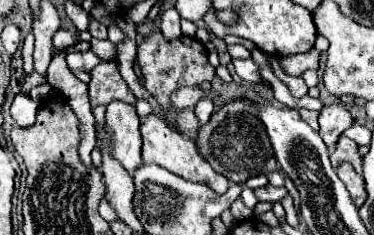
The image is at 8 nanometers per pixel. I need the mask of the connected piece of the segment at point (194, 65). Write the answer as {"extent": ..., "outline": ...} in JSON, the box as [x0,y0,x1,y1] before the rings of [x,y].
{"extent":[137,26,215,138],"outline":[[[155,26],[153,32],[143,36],[137,44],[137,64],[143,72],[145,88],[167,110],[169,120],[173,120],[189,138],[195,138],[195,128],[199,128],[199,122],[195,118],[193,110],[183,110],[183,114],[179,114],[179,110],[175,110],[171,106],[169,94],[171,94],[171,90],[177,90],[179,86],[199,86],[201,82],[211,82],[213,80],[215,68],[207,60],[207,48],[203,44],[199,44],[199,40],[189,38],[189,36],[167,40],[161,34],[161,30]]]}

